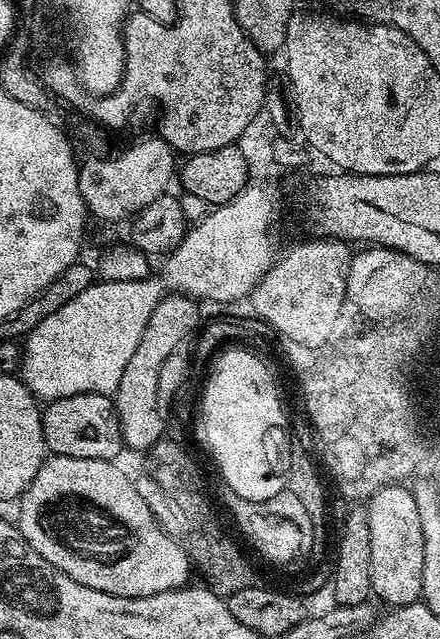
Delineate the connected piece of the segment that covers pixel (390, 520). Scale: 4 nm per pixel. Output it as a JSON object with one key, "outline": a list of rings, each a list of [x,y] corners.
{"outline":[[[404,486],[379,489],[367,500],[367,514],[371,533],[372,594],[389,603],[390,608],[418,602],[423,585],[424,537],[415,497]]]}

